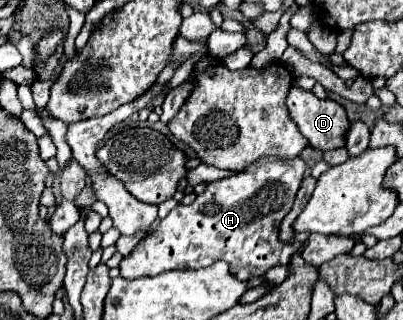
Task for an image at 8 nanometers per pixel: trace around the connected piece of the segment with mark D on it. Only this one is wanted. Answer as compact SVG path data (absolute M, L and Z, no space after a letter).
M293 85L289 91L289 97L287 97L287 107L289 107L293 121L299 125L299 131L309 141L309 147L319 149L319 151L331 151L331 149L345 147L349 119L345 115L345 109L339 103L335 103L331 99L325 99L325 101L317 99L311 91L303 91L297 85Z

